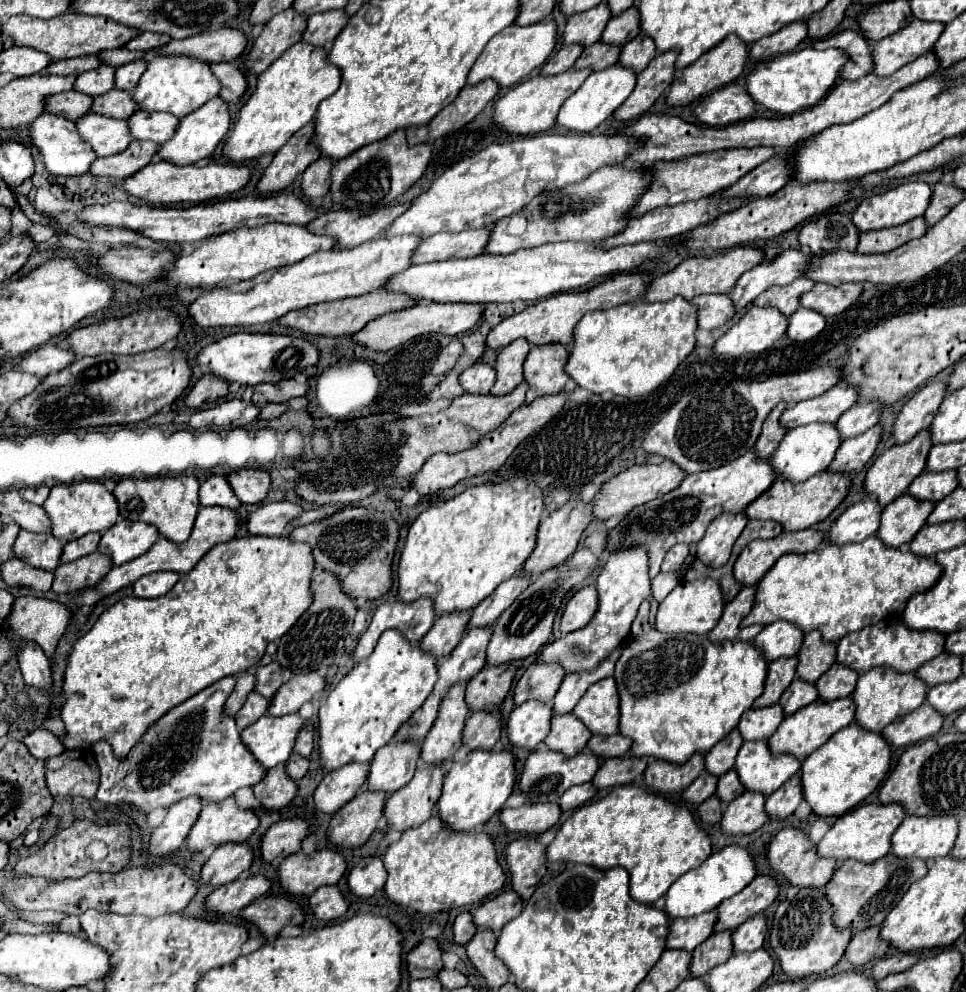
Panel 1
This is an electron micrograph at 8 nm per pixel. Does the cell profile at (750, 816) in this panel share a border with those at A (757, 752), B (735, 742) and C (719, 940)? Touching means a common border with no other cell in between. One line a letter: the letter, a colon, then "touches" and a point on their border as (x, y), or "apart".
A: touches (756, 791)
B: apart
C: apart

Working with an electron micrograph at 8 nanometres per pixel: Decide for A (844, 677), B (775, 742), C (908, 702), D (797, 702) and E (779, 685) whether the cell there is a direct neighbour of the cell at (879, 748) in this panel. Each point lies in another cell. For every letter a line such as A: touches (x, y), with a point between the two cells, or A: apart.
A: apart
B: touches (829, 738)
C: touches (866, 728)
D: apart
E: apart

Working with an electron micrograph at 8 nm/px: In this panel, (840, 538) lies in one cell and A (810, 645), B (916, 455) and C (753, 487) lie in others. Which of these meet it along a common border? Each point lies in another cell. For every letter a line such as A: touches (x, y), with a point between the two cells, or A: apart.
A: apart
B: touches (877, 500)
C: apart

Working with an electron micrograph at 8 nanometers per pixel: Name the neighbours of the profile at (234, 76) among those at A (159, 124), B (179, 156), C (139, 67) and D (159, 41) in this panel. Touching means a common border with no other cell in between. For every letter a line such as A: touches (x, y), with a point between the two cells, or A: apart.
A: apart
B: touches (223, 99)
C: apart
D: apart

